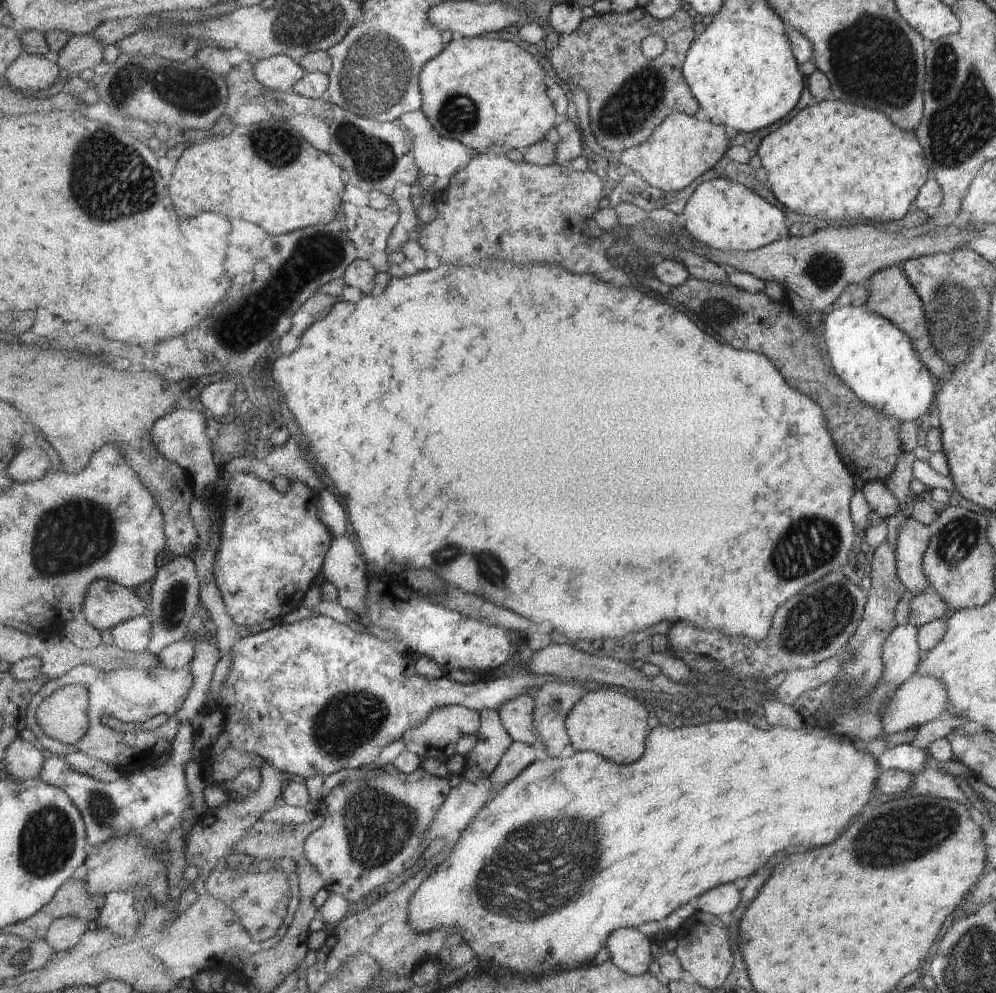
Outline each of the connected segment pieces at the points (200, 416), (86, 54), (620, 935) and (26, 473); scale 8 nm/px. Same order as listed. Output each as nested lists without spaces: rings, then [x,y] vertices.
[[[201,407],[177,409],[161,417],[155,422],[152,430],[153,444],[169,462],[175,462],[188,471],[193,478],[196,498],[208,500],[215,490],[215,481],[219,479],[221,470],[214,462],[213,441],[207,436],[207,426],[213,424],[212,418]]]
[[[74,35],[60,53],[55,55],[55,60],[69,75],[78,75],[85,69],[92,69],[103,62],[103,50],[101,42],[89,35]]]
[[[621,928],[612,934],[608,942],[607,950],[611,952],[611,960],[621,970],[633,976],[643,976],[649,972],[649,964],[654,958],[652,942],[637,928]]]
[[[32,445],[18,453],[13,462],[10,462],[7,471],[14,482],[25,484],[25,482],[43,480],[50,472],[49,467],[51,467],[51,458],[47,456],[47,452]]]

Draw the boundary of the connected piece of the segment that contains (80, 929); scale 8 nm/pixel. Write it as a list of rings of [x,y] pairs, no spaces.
[[[65,916],[55,920],[47,931],[47,942],[57,952],[67,952],[81,942],[87,932],[87,922],[77,916]]]

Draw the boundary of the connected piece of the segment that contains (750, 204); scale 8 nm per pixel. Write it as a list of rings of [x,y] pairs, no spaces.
[[[713,179],[699,184],[695,194],[691,196],[689,204],[683,213],[684,226],[689,234],[703,246],[711,246],[715,250],[724,252],[747,252],[760,249],[772,242],[783,240],[793,235],[793,230],[785,227],[785,215],[779,208],[765,202],[764,198],[749,190],[744,184],[734,183],[729,179]]]

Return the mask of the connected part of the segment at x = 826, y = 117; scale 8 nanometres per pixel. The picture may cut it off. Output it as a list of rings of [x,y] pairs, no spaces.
[[[839,100],[807,105],[791,120],[782,122],[777,130],[764,136],[757,153],[763,186],[773,193],[779,204],[796,214],[815,216],[833,225],[848,222],[877,225],[900,220],[929,176],[923,150],[914,133],[899,130],[881,112]]]

